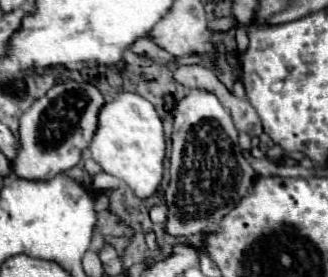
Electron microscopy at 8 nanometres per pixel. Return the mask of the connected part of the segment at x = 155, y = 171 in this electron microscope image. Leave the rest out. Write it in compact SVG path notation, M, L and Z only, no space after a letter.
M119 92L111 102L101 106L99 126L89 144L89 152L103 172L123 180L139 198L151 196L163 180L165 158L163 124L153 104L139 94Z

